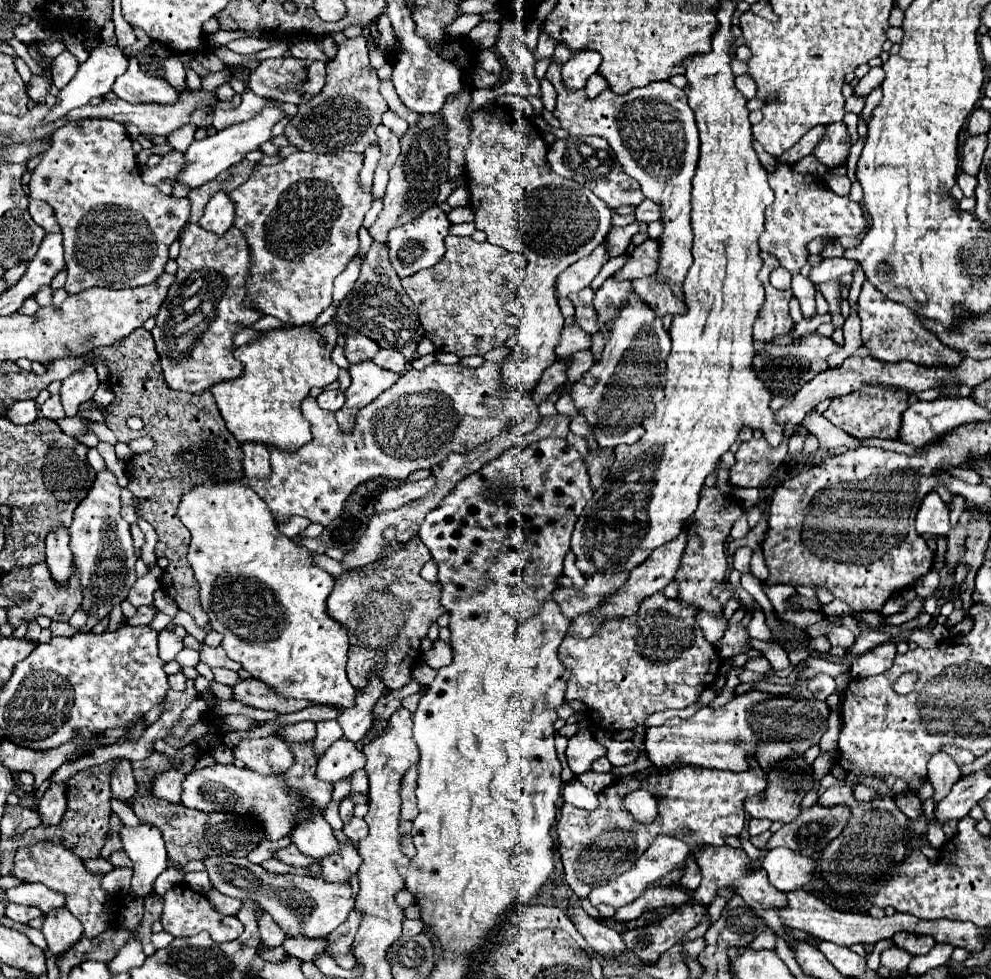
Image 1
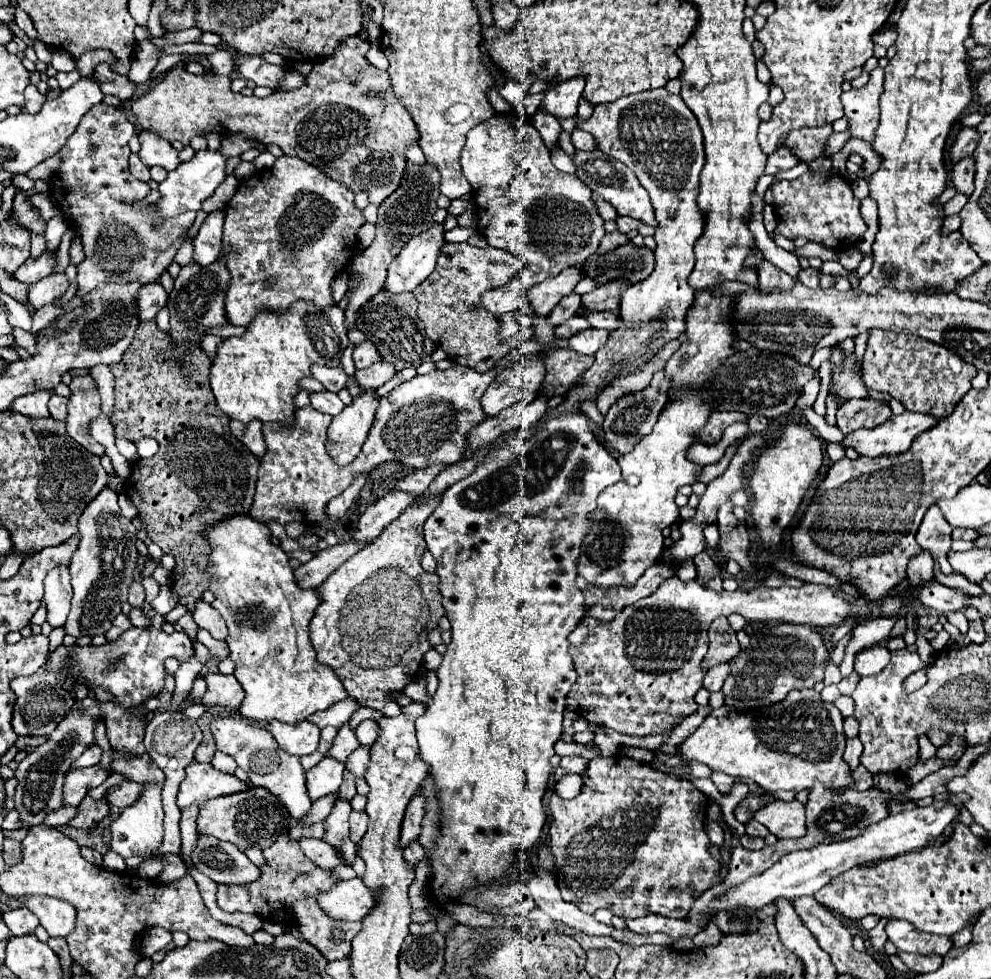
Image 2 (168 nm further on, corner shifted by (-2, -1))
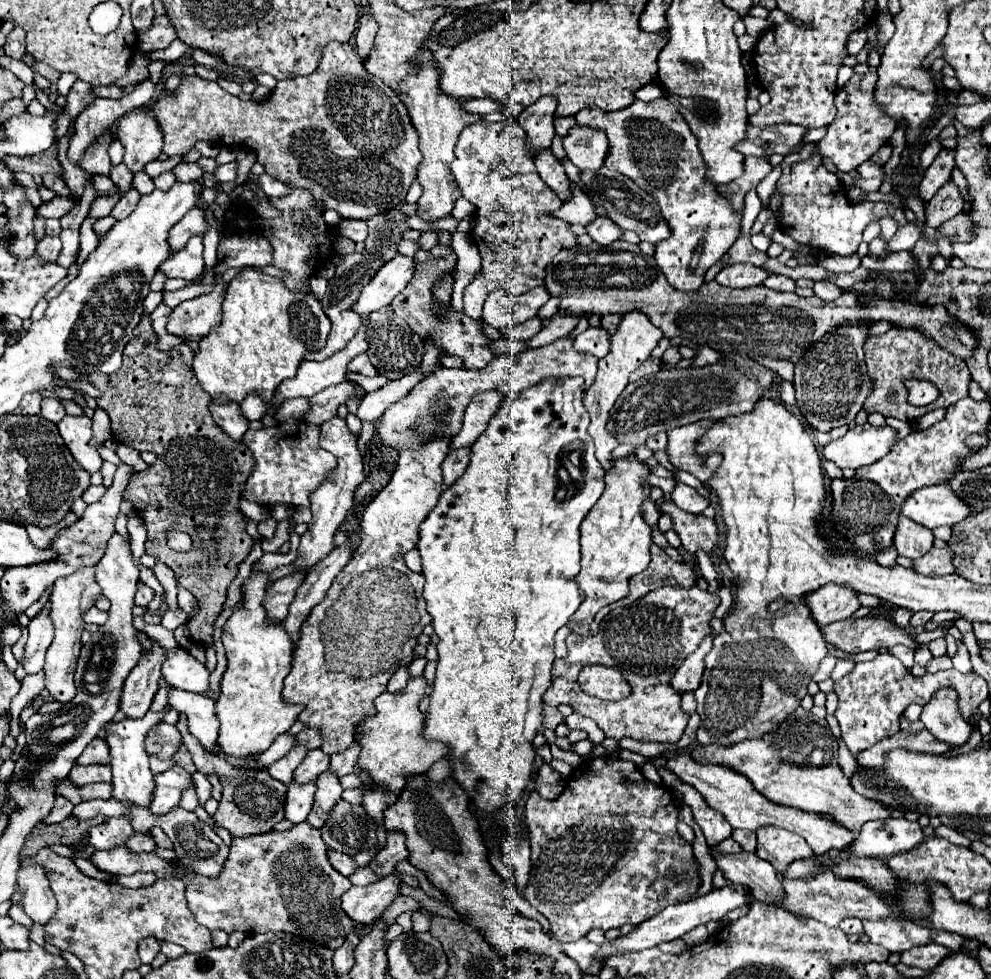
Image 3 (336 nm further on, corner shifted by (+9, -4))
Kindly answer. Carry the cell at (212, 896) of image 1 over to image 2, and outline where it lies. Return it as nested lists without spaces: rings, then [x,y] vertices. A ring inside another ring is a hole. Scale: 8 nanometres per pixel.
[[[281,835],[269,849],[263,851],[267,865],[261,867],[261,883],[253,883],[247,887],[229,887],[229,885],[219,885],[217,887],[217,905],[227,911],[227,913],[253,913],[261,915],[263,919],[269,921],[279,921],[279,923],[293,923],[295,927],[301,929],[303,937],[317,949],[321,949],[323,957],[327,961],[341,961],[347,959],[351,953],[351,941],[359,933],[361,922],[329,921],[317,901],[313,901],[317,889],[327,889],[333,885],[333,877],[329,877],[327,871],[321,867],[313,865],[301,851],[297,841],[289,841],[287,835]]]

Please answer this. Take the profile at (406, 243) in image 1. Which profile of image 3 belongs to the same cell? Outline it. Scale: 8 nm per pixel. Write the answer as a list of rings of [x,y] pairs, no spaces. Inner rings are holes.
[[[406,256],[392,258],[362,288],[362,294],[352,304],[352,310],[364,318],[374,310],[390,306],[394,296],[398,296],[406,288],[412,274],[414,274],[414,258]]]

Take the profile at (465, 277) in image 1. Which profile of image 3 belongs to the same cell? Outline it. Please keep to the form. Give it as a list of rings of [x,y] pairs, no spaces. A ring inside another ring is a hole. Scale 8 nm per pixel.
[[[434,246],[432,250],[418,250],[414,254],[414,276],[410,280],[410,284],[396,296],[396,300],[392,302],[392,308],[396,312],[396,316],[404,318],[410,328],[420,334],[420,336],[430,336],[432,340],[438,342],[438,346],[446,352],[446,354],[454,354],[460,356],[464,360],[464,368],[484,368],[488,366],[488,362],[494,358],[490,348],[488,348],[488,338],[480,332],[480,320],[472,320],[466,318],[464,312],[456,312],[456,310],[448,310],[446,318],[436,316],[436,306],[434,306],[434,298],[432,298],[432,286],[436,284],[438,276],[442,276],[442,272],[450,272],[450,268],[456,266],[456,254],[450,248],[442,248],[442,246]]]

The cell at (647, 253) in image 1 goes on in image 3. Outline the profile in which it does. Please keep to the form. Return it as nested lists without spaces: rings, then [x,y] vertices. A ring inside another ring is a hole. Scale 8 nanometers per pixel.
[[[554,314],[550,320],[544,320],[542,322],[542,330],[526,340],[526,348],[540,348],[540,346],[546,346],[562,336],[566,336],[568,332],[572,332],[578,324],[580,316],[562,316],[562,314]]]

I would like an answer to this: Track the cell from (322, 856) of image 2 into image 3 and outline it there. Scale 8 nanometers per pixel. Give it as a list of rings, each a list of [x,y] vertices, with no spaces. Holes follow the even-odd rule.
[[[330,852],[330,862],[334,864],[334,868],[342,874],[342,876],[352,876],[354,870],[358,868],[358,862],[348,856],[348,854],[342,854],[342,852]]]

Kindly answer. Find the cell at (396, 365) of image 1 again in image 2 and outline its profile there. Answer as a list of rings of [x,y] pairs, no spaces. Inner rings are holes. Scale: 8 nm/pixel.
[[[381,359],[377,363],[373,363],[371,367],[365,367],[361,371],[355,371],[355,381],[363,387],[363,389],[377,389],[383,383],[387,383],[397,371],[393,369],[393,363]]]

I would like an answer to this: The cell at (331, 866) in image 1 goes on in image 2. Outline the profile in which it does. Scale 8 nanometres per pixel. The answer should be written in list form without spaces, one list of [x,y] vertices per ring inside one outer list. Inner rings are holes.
[[[337,799],[331,815],[325,819],[327,831],[323,835],[323,841],[333,845],[341,853],[345,865],[353,865],[357,857],[357,845],[349,839],[349,813],[351,805],[347,801]]]

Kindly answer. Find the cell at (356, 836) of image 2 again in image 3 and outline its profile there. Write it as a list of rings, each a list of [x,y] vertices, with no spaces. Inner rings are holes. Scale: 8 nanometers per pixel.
[[[340,798],[320,832],[330,850],[356,856],[376,846],[376,828],[376,822],[362,806],[352,806]]]

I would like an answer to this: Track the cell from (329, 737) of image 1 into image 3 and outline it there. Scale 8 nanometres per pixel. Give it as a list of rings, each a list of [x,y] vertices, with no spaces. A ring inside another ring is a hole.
[[[292,748],[286,756],[282,756],[280,760],[276,760],[274,764],[270,764],[266,770],[270,776],[274,776],[276,780],[284,782],[284,784],[290,784],[292,782],[292,772],[294,768],[304,760],[306,756],[306,748]]]

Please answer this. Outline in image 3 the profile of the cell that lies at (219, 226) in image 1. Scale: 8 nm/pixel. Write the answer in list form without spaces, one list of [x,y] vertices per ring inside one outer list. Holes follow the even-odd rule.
[[[194,236],[188,240],[188,244],[172,254],[168,260],[162,262],[160,272],[164,272],[168,278],[182,278],[186,282],[192,282],[198,278],[204,270],[202,260],[202,236]]]

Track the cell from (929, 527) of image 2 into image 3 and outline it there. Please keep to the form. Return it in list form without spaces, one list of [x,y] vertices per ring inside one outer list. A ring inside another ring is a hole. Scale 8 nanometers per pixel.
[[[906,516],[898,518],[892,544],[900,556],[916,560],[918,556],[924,556],[924,552],[932,548],[932,540],[934,540],[932,530],[914,524],[914,520],[906,520]]]

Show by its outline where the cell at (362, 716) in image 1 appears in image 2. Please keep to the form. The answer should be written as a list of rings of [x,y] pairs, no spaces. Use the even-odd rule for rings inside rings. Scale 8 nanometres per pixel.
[[[345,723],[343,727],[339,727],[339,733],[333,741],[333,747],[329,749],[329,757],[337,759],[337,761],[343,761],[349,757],[351,751],[355,751],[359,747],[359,741],[357,741],[357,735],[355,735],[355,729],[349,727],[349,723]]]

